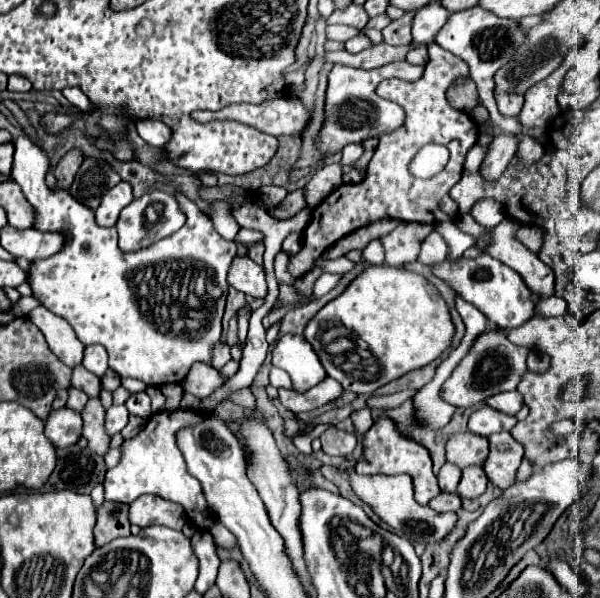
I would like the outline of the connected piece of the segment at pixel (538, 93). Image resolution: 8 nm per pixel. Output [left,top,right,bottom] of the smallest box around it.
[519,57,573,129]

